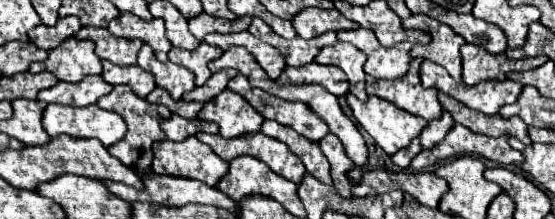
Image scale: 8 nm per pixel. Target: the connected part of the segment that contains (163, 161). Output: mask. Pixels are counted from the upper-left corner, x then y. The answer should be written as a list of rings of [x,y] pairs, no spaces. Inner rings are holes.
[[[190,136],[184,142],[156,142],[152,170],[156,174],[192,178],[216,186],[218,180],[226,176],[228,164],[220,160],[210,146],[202,144],[196,136]]]

